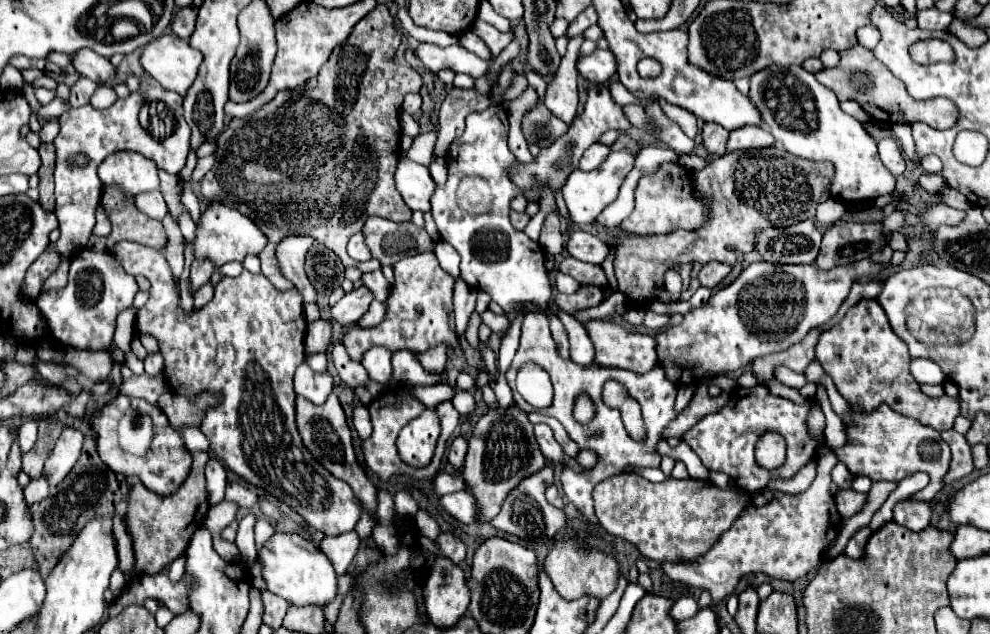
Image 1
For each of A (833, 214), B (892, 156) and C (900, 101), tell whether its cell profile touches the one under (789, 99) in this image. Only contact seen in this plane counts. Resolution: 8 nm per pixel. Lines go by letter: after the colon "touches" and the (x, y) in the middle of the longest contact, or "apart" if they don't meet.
A: touches (835, 198)
B: touches (883, 163)
C: touches (827, 87)

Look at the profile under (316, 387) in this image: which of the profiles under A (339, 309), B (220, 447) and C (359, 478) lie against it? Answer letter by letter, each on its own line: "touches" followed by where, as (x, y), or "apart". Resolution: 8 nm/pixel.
A: apart
B: touches (293, 378)
C: touches (312, 401)

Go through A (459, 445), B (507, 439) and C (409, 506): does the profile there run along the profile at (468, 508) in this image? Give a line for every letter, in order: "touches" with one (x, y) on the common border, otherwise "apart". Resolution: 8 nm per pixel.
A: apart
B: touches (476, 501)
C: apart

